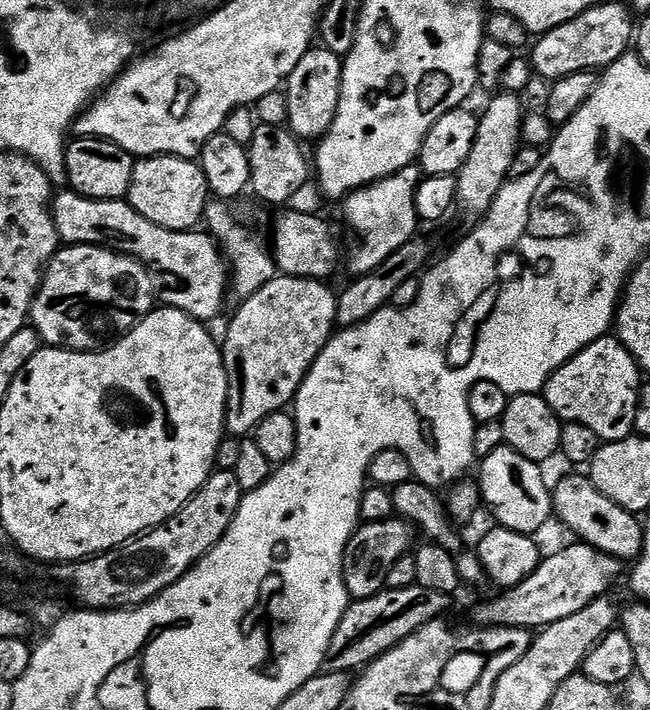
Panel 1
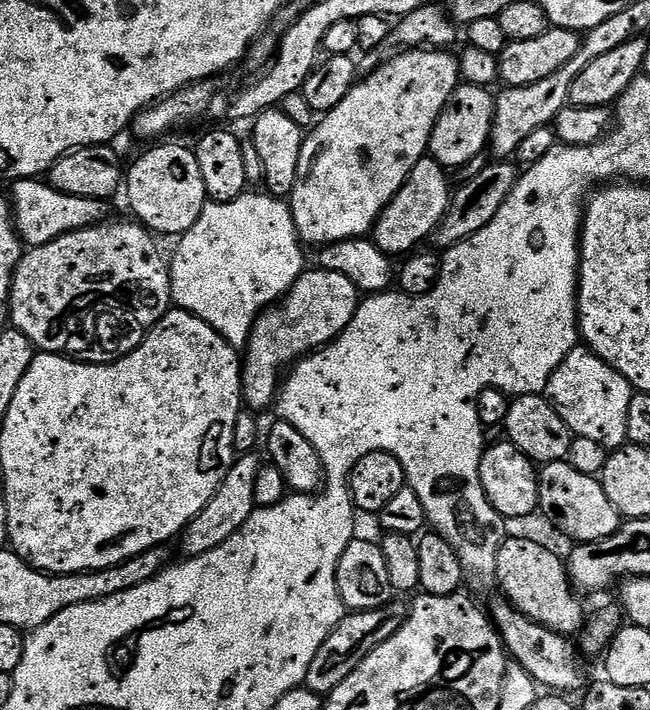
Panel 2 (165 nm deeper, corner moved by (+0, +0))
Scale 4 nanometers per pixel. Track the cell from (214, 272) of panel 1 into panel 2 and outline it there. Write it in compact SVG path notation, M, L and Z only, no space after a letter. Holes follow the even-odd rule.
M40 178L17 180L11 185L10 203L16 232L28 248L37 248L54 242L60 236L92 228L105 219L105 201L94 198L78 198L74 194L62 194Z

